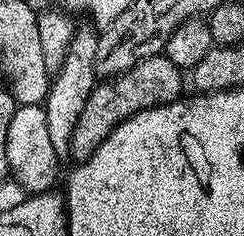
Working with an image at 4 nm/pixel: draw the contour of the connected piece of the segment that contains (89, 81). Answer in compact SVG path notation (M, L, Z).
M75 28L72 41L68 43L68 55L64 55L64 63L60 63L60 71L53 74L50 90L44 102L48 139L52 142L52 147L59 159L69 154L72 127L76 119L80 119L80 111L84 111L84 103L88 103L88 95L94 90L99 80L96 71L98 33L93 28L90 29Z

